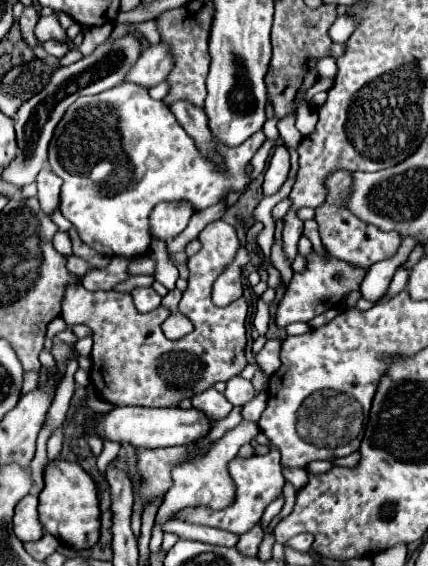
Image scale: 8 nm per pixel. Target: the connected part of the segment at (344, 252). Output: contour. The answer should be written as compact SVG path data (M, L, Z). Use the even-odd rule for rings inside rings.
M338 170L326 178L328 198L320 208L316 208L316 222L320 224L322 244L332 256L342 258L360 268L370 268L372 264L396 254L396 250L400 246L400 236L396 232L390 232L390 234L382 232L376 226L366 224L366 222L358 220L356 216L352 216L348 210L344 210L342 204L346 202L350 186L352 186L352 178L350 178L350 172L346 172L346 170Z

